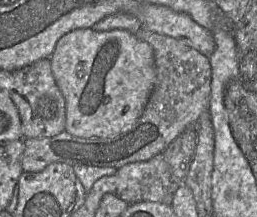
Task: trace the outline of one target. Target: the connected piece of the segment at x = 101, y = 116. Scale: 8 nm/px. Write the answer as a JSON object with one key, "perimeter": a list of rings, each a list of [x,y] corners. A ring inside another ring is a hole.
{"perimeter":[[[92,28],[73,30],[58,40],[49,61],[66,103],[65,131],[77,137],[112,137],[127,131],[142,115],[156,82],[152,47],[123,29],[105,32]]]}

